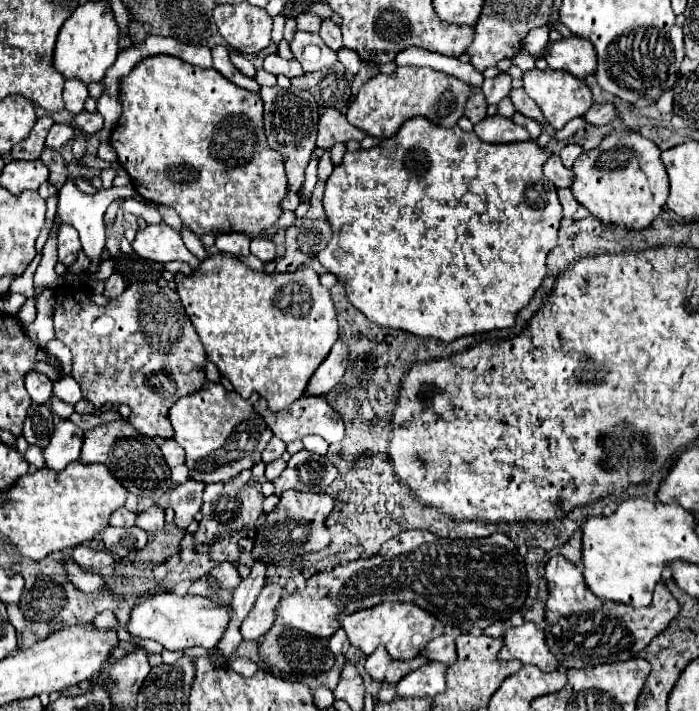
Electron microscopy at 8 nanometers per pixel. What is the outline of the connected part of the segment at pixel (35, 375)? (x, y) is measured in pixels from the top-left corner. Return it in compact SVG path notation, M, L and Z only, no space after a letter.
M30 372L24 382L26 382L26 390L34 404L46 404L48 398L52 396L52 382L48 376L40 372Z

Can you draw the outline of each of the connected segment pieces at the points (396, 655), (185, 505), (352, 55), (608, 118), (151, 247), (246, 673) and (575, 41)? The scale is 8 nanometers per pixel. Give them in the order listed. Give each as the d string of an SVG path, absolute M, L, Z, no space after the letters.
M388 602L348 616L340 614L340 626L348 634L350 644L366 656L382 644L394 660L412 660L432 638L444 634L444 624L436 616L420 610L420 606L410 602Z
M186 480L184 484L176 486L170 492L170 506L172 506L174 514L176 514L174 524L180 526L182 532L186 532L188 524L200 512L200 506L202 506L202 490L204 490L204 484L202 482Z
M342 48L338 52L338 60L344 64L344 68L350 72L350 74L356 74L358 68L360 68L360 56L356 56L356 52L348 50L348 48Z
M602 102L602 104L592 104L592 108L582 118L592 126L604 126L616 118L616 112L610 102Z
M164 222L156 224L156 226L150 224L148 228L138 230L136 240L132 242L132 248L144 260L162 262L162 264L180 260L180 262L186 262L188 266L192 266L194 270L200 266L200 260L184 246L180 234Z
M236 658L236 660L230 662L230 666L232 666L232 670L236 670L244 678L250 678L258 672L258 666L254 662L250 662L248 658Z
M578 36L550 42L544 58L550 68L570 72L580 80L584 80L596 68L596 52L592 42Z

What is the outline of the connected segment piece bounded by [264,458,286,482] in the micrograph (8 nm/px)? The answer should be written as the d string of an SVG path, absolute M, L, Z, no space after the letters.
M278 458L276 462L270 462L270 464L266 466L266 474L264 474L264 476L266 476L266 480L270 480L270 482L272 482L272 480L276 480L276 478L282 474L282 470L284 470L284 468L286 468L286 462L284 462L282 458Z

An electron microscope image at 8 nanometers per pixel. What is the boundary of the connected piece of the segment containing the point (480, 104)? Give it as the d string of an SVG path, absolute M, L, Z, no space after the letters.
M470 94L468 100L466 100L466 108L464 108L464 116L472 122L472 124L478 124L480 120L484 120L486 116L486 100L484 100L484 94Z

